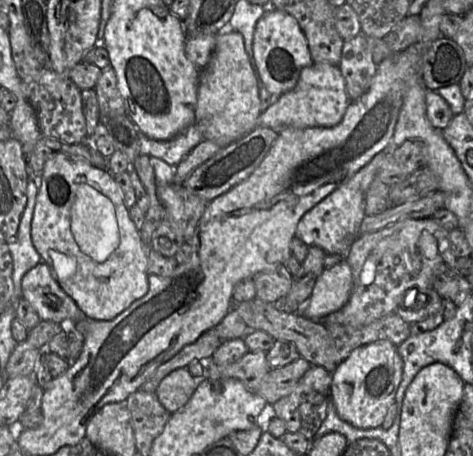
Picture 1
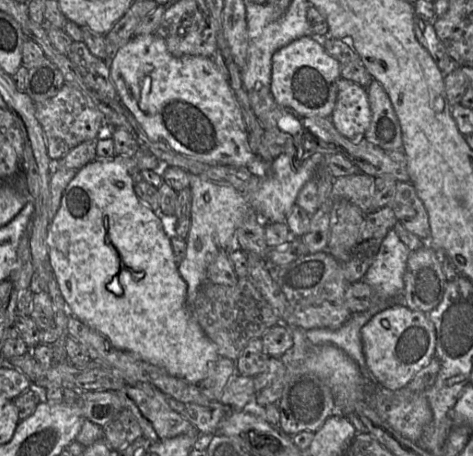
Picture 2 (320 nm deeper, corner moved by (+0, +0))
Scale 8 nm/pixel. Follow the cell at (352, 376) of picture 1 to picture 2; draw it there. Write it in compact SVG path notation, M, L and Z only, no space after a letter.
M393 303L377 312L361 329L363 354L373 379L389 390L405 387L435 357L436 333L428 314Z

